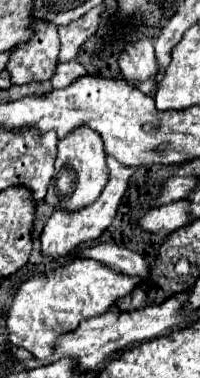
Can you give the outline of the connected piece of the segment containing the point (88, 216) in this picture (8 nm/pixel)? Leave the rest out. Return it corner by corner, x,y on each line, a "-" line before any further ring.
107,157
107,167
109,167
109,181
107,181
105,189
101,191
101,197
97,197
97,201
93,201
93,205
87,205
85,209
79,209
77,213
61,213
61,209
55,209
53,215
47,219
47,223
43,227
43,233
41,233
41,249
43,249
43,255
47,259
59,261
59,259
67,257
81,243
95,241
111,225
111,221
117,213
119,201
121,201
121,197
127,189
127,183
137,169
135,167
125,167
113,157

